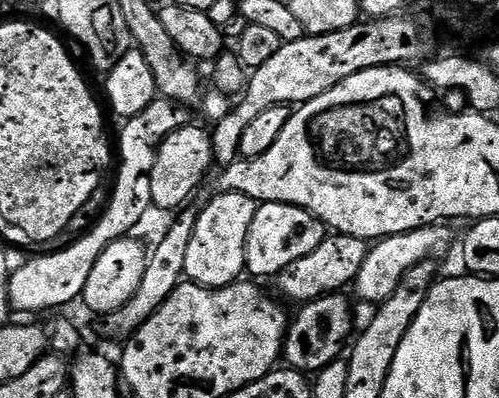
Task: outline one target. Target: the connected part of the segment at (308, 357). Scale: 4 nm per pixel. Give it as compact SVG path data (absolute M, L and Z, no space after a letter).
M341 292L328 294L313 302L304 303L298 309L301 311L298 312L297 318L295 314L285 332L283 362L288 369L298 370L306 376L316 376L323 368L338 361L346 353L347 346L344 346L344 342L348 343L354 334L353 306L344 298L345 296Z

